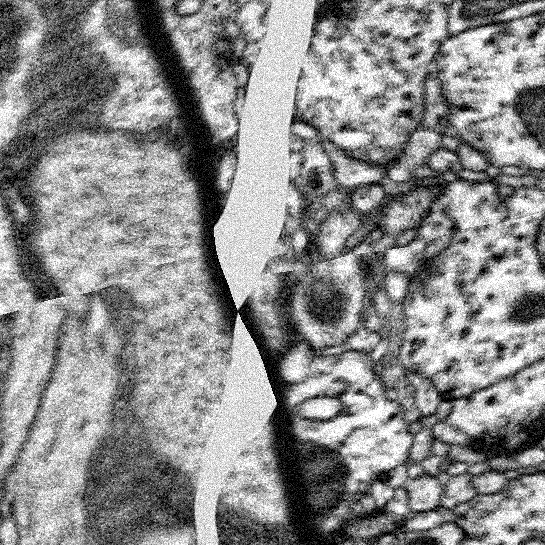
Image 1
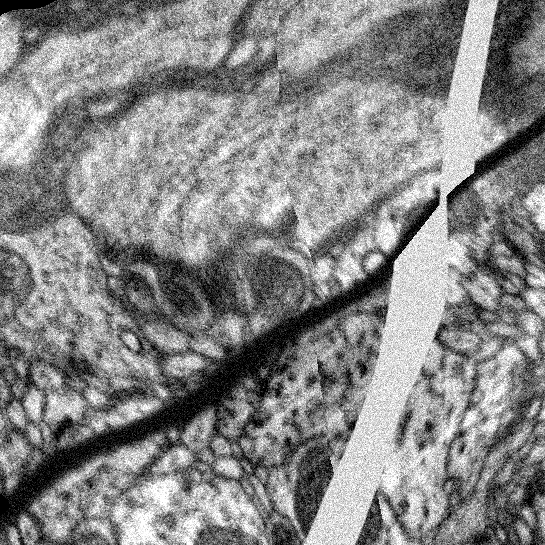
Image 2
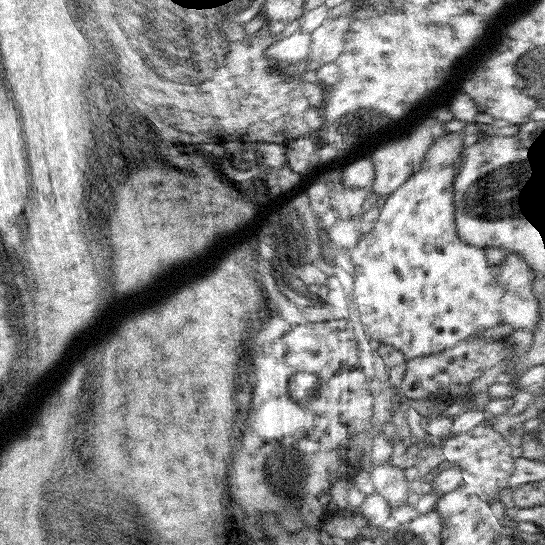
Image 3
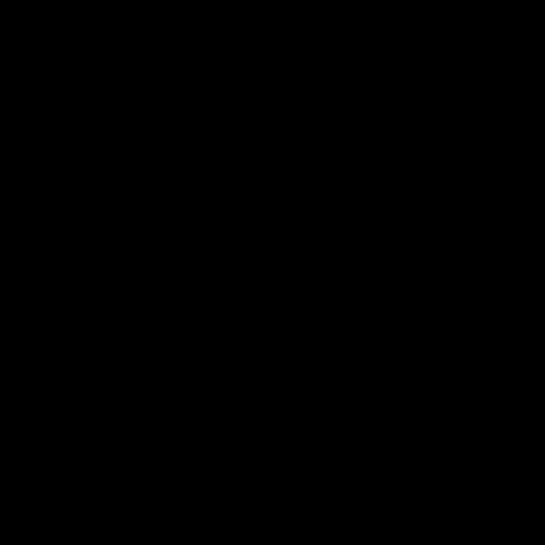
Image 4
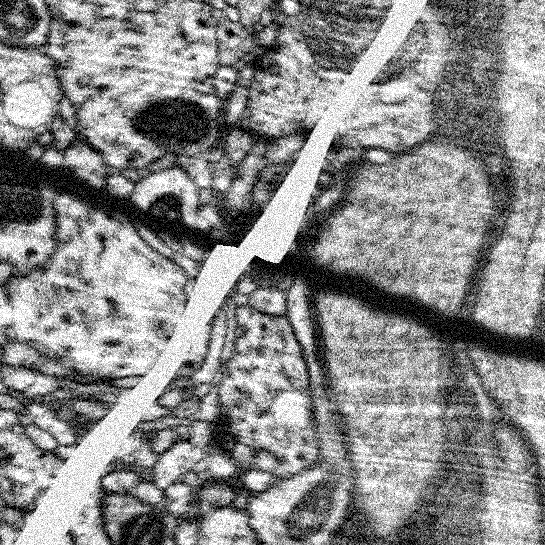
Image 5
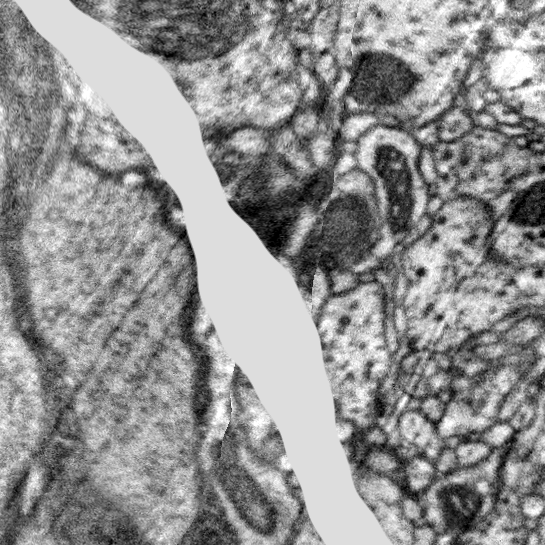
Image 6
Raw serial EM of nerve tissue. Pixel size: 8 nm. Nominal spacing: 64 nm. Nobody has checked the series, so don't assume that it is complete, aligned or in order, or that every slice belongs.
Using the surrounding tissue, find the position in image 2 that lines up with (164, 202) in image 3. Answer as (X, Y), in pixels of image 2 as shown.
(98, 183)

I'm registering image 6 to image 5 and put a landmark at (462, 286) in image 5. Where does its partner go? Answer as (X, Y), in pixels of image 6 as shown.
(32, 303)

